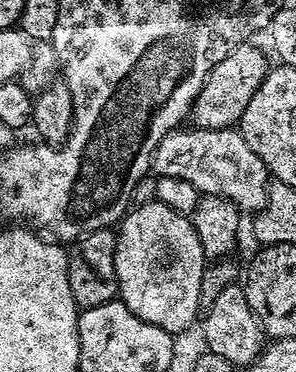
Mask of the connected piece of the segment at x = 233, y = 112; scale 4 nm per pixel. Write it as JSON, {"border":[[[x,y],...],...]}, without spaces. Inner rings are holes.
{"border":[[[252,45],[234,46],[226,60],[214,64],[210,76],[206,76],[202,92],[198,92],[190,115],[191,121],[196,121],[193,123],[199,129],[231,130],[239,123],[242,112],[246,112],[246,104],[250,104],[250,99],[254,92],[258,92],[270,69],[267,56]]]}

